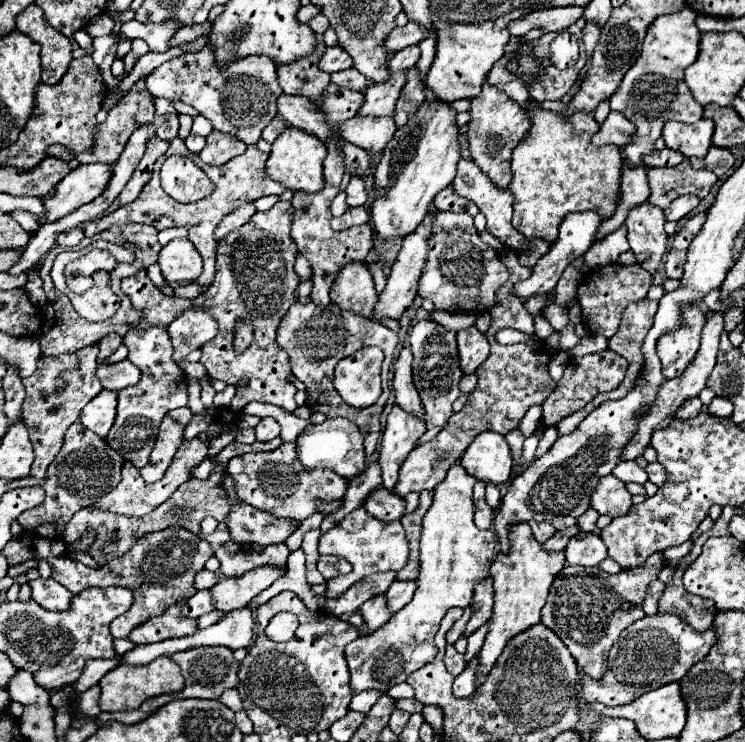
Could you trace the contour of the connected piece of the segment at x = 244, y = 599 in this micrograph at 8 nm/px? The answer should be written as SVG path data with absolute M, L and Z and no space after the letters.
M257 567L255 571L247 571L247 575L241 577L225 577L215 587L211 587L215 605L221 611L243 609L253 597L257 597L283 575L285 571L279 571L277 567Z

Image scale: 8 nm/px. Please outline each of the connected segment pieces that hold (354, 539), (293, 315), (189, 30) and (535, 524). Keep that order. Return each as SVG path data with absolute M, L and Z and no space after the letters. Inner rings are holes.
M359 507L351 515L347 515L347 519L343 519L339 525L335 525L331 531L321 535L319 553L345 557L353 565L353 571L349 575L327 581L325 597L327 599L337 599L353 583L357 583L357 581L361 581L361 579L365 579L365 577L369 577L373 573L403 569L407 565L407 559L409 559L409 545L407 545L407 539L405 539L403 525L399 521L383 523L383 521L375 519L373 515L369 515L363 507Z
M293 303L277 327L277 343L283 351L287 351L293 375L307 385L307 405L311 407L311 411L323 411L327 417L347 417L349 421L353 421L365 437L365 455L371 457L375 453L377 441L379 441L379 431L381 431L379 417L381 417L383 405L389 397L389 381L387 381L389 369L385 369L385 367L391 365L393 355L395 355L395 347L399 345L397 333L379 321L341 311L333 303L327 307L319 307L313 303L307 303L307 305ZM335 311L339 311L339 315L335 315ZM365 345L377 345L385 353L385 361L383 361L383 379L385 379L383 385L385 385L385 389L383 389L381 399L375 405L365 407L365 409L357 409L357 407L347 405L339 397L339 393L335 391L333 369L335 369L339 359L349 357L353 351L357 351Z
M209 21L203 23L203 25L183 27L183 29L177 31L177 35L173 35L173 39L169 41L169 45L171 45L171 47L177 47L177 45L181 45L181 43L185 43L185 41L197 39L199 35L209 35L209 31L211 31L211 23L209 23Z
M531 521L529 525L531 525L533 535L535 535L535 539L537 539L539 543L543 543L545 539L549 539L549 537L555 533L555 527L553 527L551 523L547 523L547 521Z

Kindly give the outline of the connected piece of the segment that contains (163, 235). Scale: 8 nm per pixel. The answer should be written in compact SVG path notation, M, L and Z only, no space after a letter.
M173 227L173 229L163 229L159 231L159 243L165 247L169 241L177 239L177 237L187 237L187 231L185 229L179 229L179 227Z

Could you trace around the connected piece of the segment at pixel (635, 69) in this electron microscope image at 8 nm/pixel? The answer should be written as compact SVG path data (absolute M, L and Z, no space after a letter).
M685 7L673 15L657 17L645 35L645 43L639 59L623 77L617 91L611 95L611 109L621 111L637 129L631 135L629 143L623 147L623 165L639 167L645 165L643 159L647 153L655 151L655 141L661 137L663 123L667 119L695 123L703 117L703 107L693 99L687 83L685 83L685 67L689 67L697 59L699 37L701 33L695 27L697 13Z

